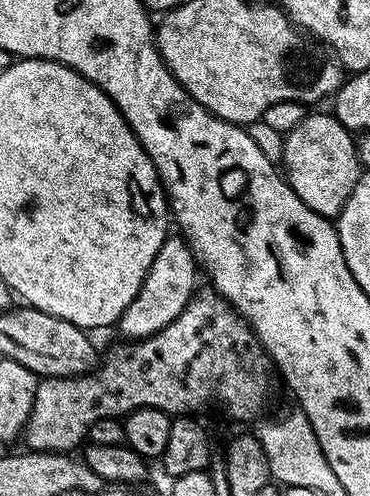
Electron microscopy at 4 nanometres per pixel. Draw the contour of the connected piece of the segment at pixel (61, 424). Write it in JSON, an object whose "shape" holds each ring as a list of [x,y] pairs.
{"shape":[[[212,288],[198,289],[187,308],[183,308],[183,312],[179,312],[179,316],[175,316],[167,328],[155,332],[150,338],[125,340],[120,344],[122,346],[113,346],[106,354],[104,352],[97,368],[88,373],[70,378],[42,377],[38,381],[35,404],[23,435],[23,442],[29,445],[26,447],[30,451],[42,454],[73,452],[77,445],[80,447],[86,441],[95,420],[121,418],[144,406],[161,410],[170,416],[193,416],[198,413],[196,410],[214,402],[221,406],[227,417],[235,421],[256,423],[269,402],[273,378],[275,382],[275,367],[244,316]]]}

